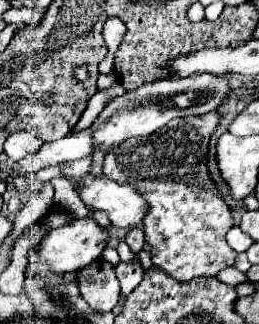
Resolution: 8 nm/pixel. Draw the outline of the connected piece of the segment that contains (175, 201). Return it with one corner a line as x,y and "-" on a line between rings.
219,113
189,115
173,119
149,137
137,137
109,151
103,173
117,183
135,187
151,205
145,217
145,243
151,245
153,265
179,281
195,277
217,277
219,271
233,267
237,253
227,245
225,235
233,227
231,207
217,193
207,169
209,139
219,125

